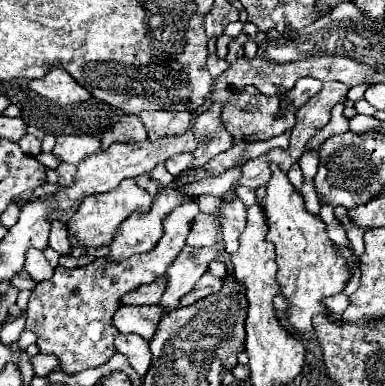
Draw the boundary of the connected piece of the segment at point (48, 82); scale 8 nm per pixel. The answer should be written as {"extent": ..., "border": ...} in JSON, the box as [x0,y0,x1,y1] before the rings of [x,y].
{"extent":[30,69,90,103],"border":[[[52,69],[44,79],[30,81],[30,89],[56,103],[82,103],[90,99],[90,93],[80,87],[64,69]]]}

